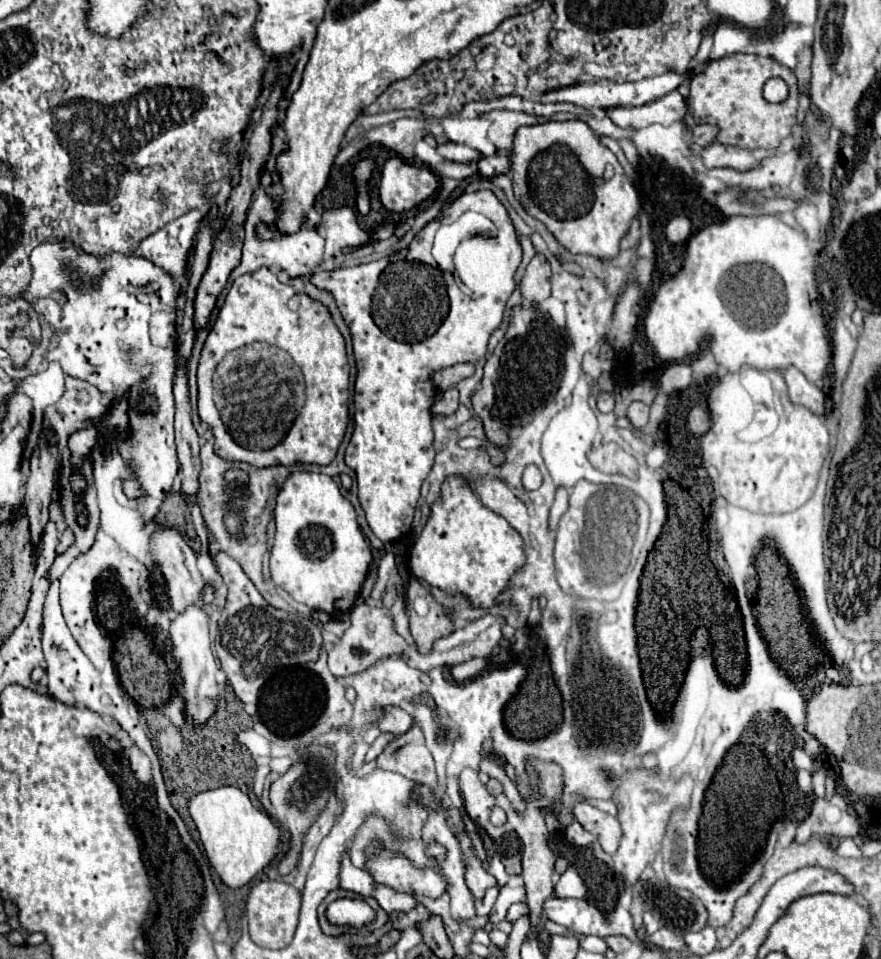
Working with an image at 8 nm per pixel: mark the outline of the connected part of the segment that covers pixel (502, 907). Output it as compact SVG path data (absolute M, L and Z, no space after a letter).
M520 875L510 876L508 883L499 889L499 897L489 913L489 923L503 921L509 905L524 901L526 901L526 890L523 878Z

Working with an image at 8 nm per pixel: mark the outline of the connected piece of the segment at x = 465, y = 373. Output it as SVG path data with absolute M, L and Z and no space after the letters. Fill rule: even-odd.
M457 363L457 365L451 365L447 369L439 369L433 373L433 383L441 389L447 389L451 385L455 385L457 381L465 379L465 377L471 377L475 371L473 363ZM445 383L445 385L443 385Z

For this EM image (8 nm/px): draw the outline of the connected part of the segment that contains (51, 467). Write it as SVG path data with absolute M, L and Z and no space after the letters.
M43 427L37 439L37 447L31 455L31 473L25 483L25 507L31 523L31 539L33 543L41 541L43 529L49 521L49 503L53 493L53 477L55 477L55 461L57 461L57 437L51 427Z

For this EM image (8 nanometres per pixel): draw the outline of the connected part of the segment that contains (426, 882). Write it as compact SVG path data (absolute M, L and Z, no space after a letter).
M387 851L375 853L375 857L367 863L367 869L375 881L391 885L397 891L413 891L427 897L439 897L445 891L445 881L437 871L415 869L405 857L391 855Z

